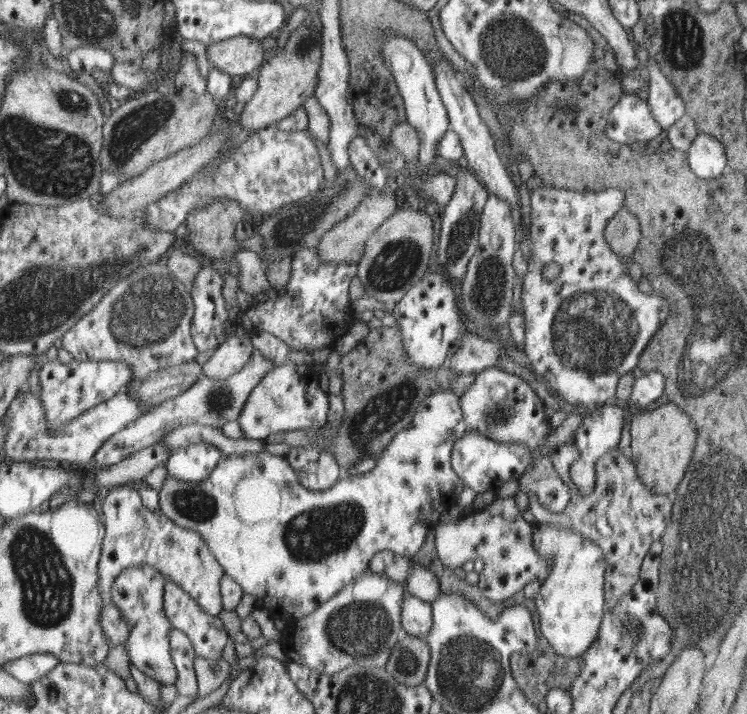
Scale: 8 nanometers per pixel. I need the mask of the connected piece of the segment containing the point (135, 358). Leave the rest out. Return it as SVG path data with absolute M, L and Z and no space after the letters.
M152 263L134 270L128 277L114 286L101 299L101 303L80 318L76 325L65 333L62 337L62 346L72 356L75 362L84 361L122 361L132 367L133 376L140 380L145 380L151 374L170 365L190 364L190 360L195 360L198 354L194 344L192 344L192 314L194 314L195 304L192 304L193 294L186 290L186 286L177 275L172 276L168 272L167 265Z

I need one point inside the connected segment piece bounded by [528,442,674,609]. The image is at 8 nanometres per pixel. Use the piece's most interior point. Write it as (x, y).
(621, 514)

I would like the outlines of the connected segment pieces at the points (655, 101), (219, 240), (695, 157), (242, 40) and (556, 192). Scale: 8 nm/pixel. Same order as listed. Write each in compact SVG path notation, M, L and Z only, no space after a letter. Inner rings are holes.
M648 57L647 66L650 70L647 103L658 125L662 130L668 130L686 114L686 105L673 82L662 73L661 66L654 57Z
M215 199L204 207L191 213L186 222L191 241L208 258L230 260L239 246L236 226L246 218L245 211L231 199Z
M698 132L687 154L693 174L700 179L724 176L728 166L728 152L712 135Z
M244 35L209 44L206 54L210 67L222 68L236 81L255 75L264 60L260 40Z
M544 184L542 188L530 191L530 194L532 207L530 219L532 223L530 224L529 236L533 252L524 281L519 283L523 290L522 294L520 294L520 304L524 306L525 320L525 343L522 350L528 355L530 362L533 363L532 368L534 372L541 376L541 380L547 384L548 389L553 394L560 394L564 400L571 404L587 404L592 407L612 402L615 400L617 386L620 384L621 377L636 366L636 362L640 360L643 353L642 350L648 348L654 334L657 333L658 328L662 326L662 322L669 316L670 304L662 296L652 296L650 293L644 294L628 274L622 274L622 264L620 264L618 256L606 244L606 239L604 238L606 224L621 209L627 207L627 196L624 191L618 187L608 187L604 191L580 193Z

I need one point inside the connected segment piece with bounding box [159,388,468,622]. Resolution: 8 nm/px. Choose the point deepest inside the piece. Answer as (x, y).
(294, 549)

